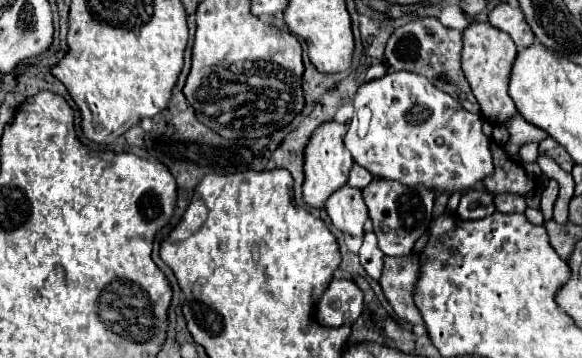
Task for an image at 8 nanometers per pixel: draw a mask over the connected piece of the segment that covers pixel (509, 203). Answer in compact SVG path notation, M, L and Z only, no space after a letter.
M499 194L495 196L495 208L503 214L513 214L513 212L525 212L527 204L525 198L519 194Z

